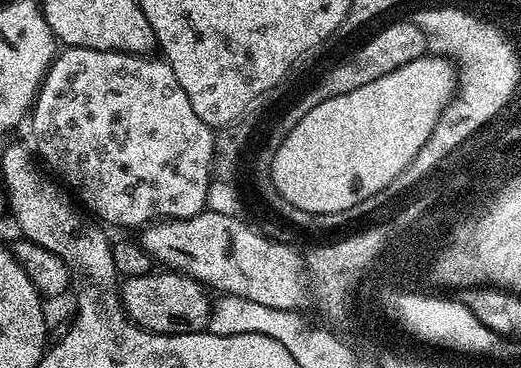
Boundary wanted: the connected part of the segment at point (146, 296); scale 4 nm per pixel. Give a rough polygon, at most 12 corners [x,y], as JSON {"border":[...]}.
{"border":[[174,270],[128,277],[125,313],[166,336],[204,331],[211,300]]}

